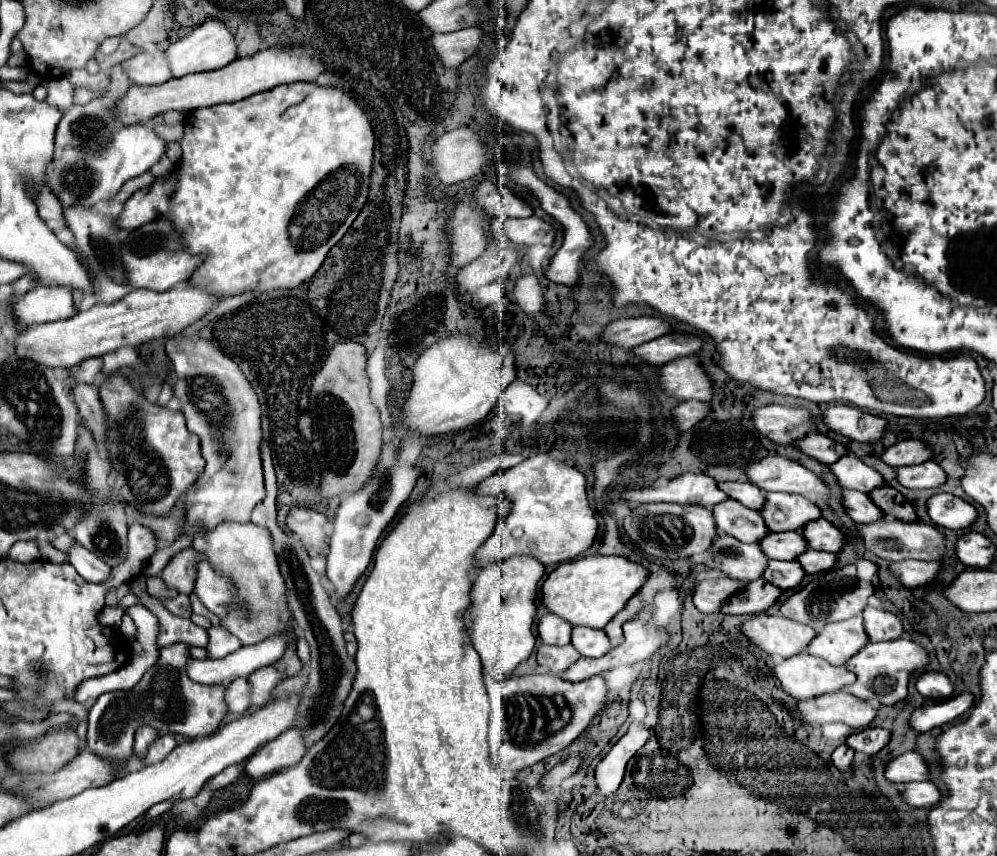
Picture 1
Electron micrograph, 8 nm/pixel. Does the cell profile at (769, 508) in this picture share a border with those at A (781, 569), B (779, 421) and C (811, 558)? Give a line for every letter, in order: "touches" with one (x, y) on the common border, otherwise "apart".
A: apart
B: apart
C: apart

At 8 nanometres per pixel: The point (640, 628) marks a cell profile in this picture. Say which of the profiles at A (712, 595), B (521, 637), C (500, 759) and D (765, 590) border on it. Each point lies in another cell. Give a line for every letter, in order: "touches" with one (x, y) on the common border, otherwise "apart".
A: apart
B: apart
C: touches (579, 680)
D: apart

